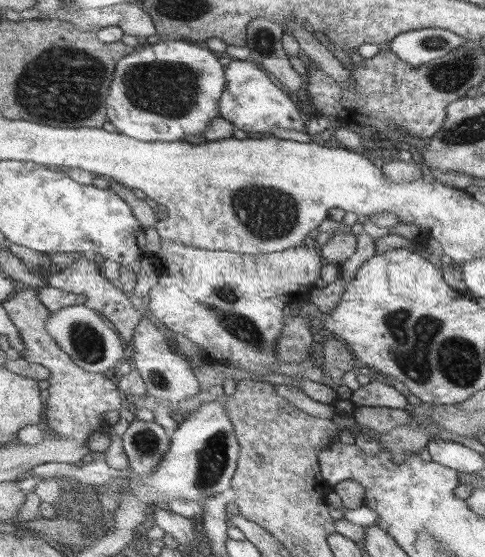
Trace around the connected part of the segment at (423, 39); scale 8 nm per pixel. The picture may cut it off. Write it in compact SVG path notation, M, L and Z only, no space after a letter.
M428 28L397 35L390 49L406 64L414 68L457 51L467 42L465 37L449 29Z

